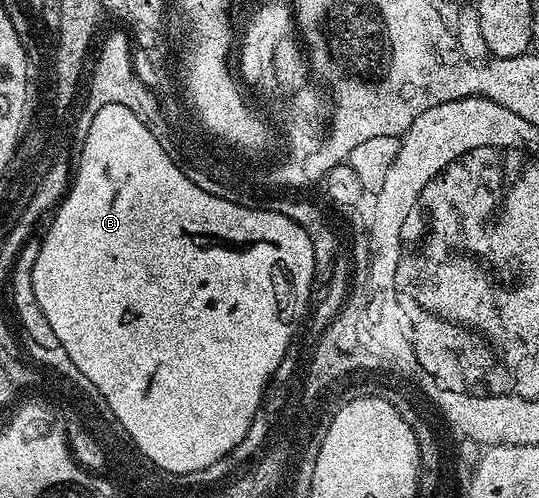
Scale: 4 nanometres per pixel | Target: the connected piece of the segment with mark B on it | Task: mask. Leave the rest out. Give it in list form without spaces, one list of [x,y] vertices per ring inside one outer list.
[[[109,107],[96,116],[94,128],[81,136],[82,152],[79,155],[77,152],[72,182],[53,212],[54,220],[46,235],[41,236],[40,253],[36,265],[32,265],[32,285],[36,301],[40,301],[44,317],[48,317],[48,325],[56,332],[58,345],[68,353],[80,373],[100,389],[116,417],[120,417],[122,423],[130,427],[134,439],[142,443],[142,451],[146,451],[150,459],[158,459],[162,467],[170,467],[170,471],[194,471],[194,467],[218,459],[226,447],[234,447],[234,443],[242,439],[246,423],[250,423],[257,412],[260,392],[274,378],[275,368],[294,343],[294,334],[302,323],[302,314],[310,299],[310,286],[314,283],[316,254],[308,233],[304,233],[296,221],[274,211],[233,204],[198,188],[174,163],[161,142],[152,142],[150,134],[142,132],[141,124],[120,108]]]

